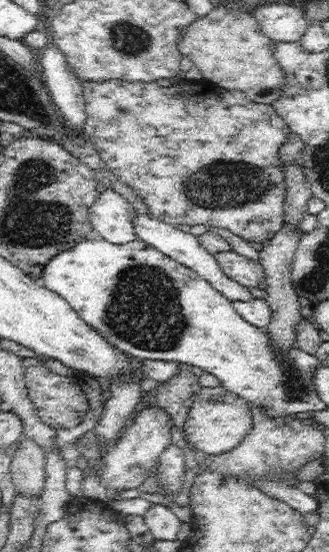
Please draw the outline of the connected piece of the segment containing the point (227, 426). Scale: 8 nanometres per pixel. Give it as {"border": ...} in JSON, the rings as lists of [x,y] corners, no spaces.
{"border":[[[219,386],[201,388],[197,394],[193,394],[192,399],[192,408],[182,434],[192,448],[197,448],[209,456],[218,455],[235,448],[251,432],[253,414],[250,402],[241,396]]]}

